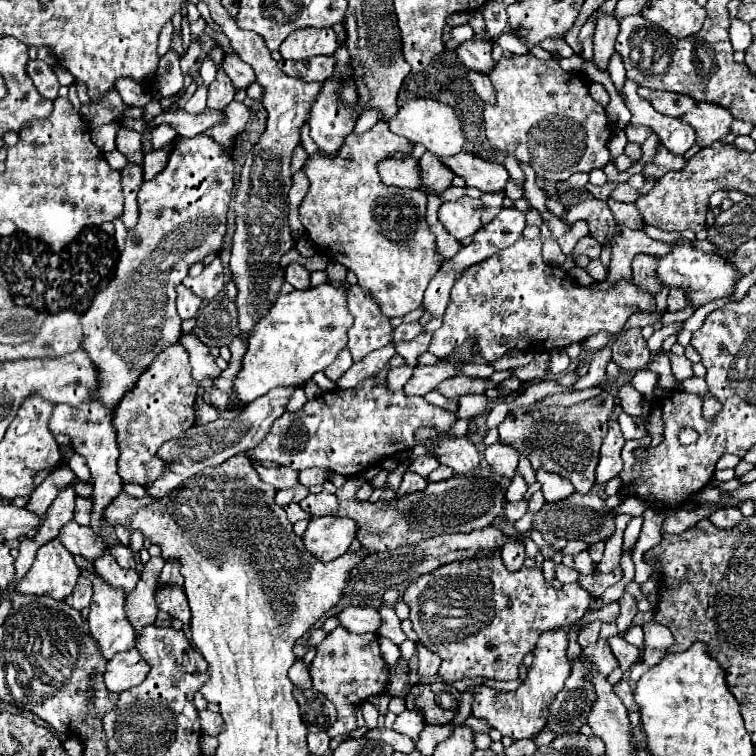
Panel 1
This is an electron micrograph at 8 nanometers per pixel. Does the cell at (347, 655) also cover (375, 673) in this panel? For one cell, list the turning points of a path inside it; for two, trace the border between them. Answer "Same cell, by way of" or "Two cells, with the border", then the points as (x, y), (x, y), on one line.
Same cell, by way of (358, 666)

